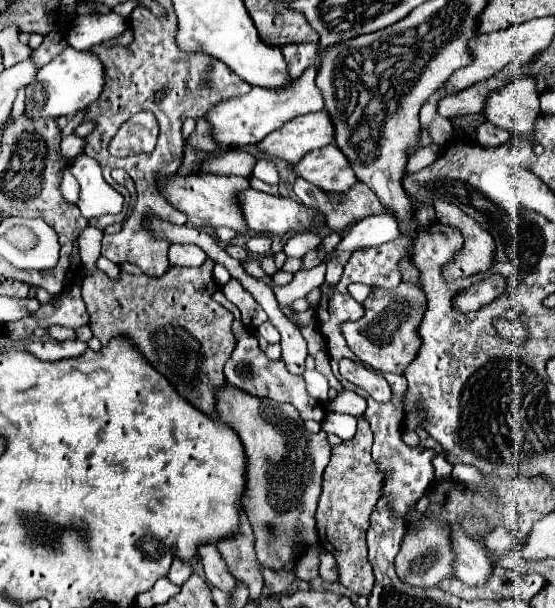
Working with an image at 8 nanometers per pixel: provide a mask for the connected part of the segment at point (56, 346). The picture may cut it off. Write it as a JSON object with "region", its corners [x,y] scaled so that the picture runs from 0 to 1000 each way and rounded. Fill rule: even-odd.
{"region":[[[142,558],[128,561],[56,561],[45,567],[52,581],[59,581],[74,594],[106,594],[106,590],[124,590],[124,587],[142,587],[157,577],[157,564]]]}

